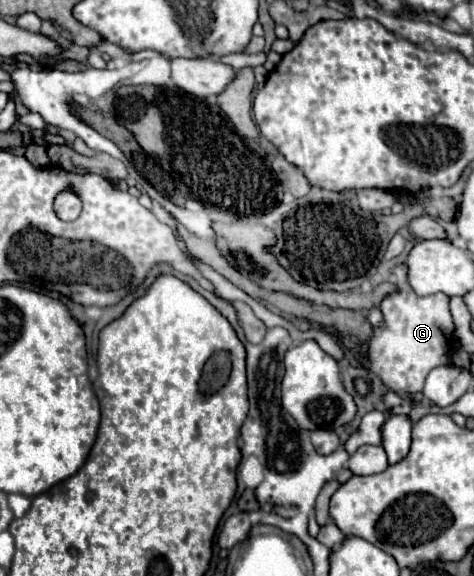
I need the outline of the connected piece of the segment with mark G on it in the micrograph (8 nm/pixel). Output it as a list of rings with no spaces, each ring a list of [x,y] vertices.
[[[398,265],[394,269],[398,277],[398,293],[388,295],[380,303],[384,315],[384,329],[376,329],[370,343],[370,369],[392,389],[418,393],[424,387],[424,379],[430,369],[444,365],[448,357],[444,355],[444,343],[452,335],[452,317],[448,309],[448,297],[436,293],[430,297],[418,297],[406,281],[406,267]]]

